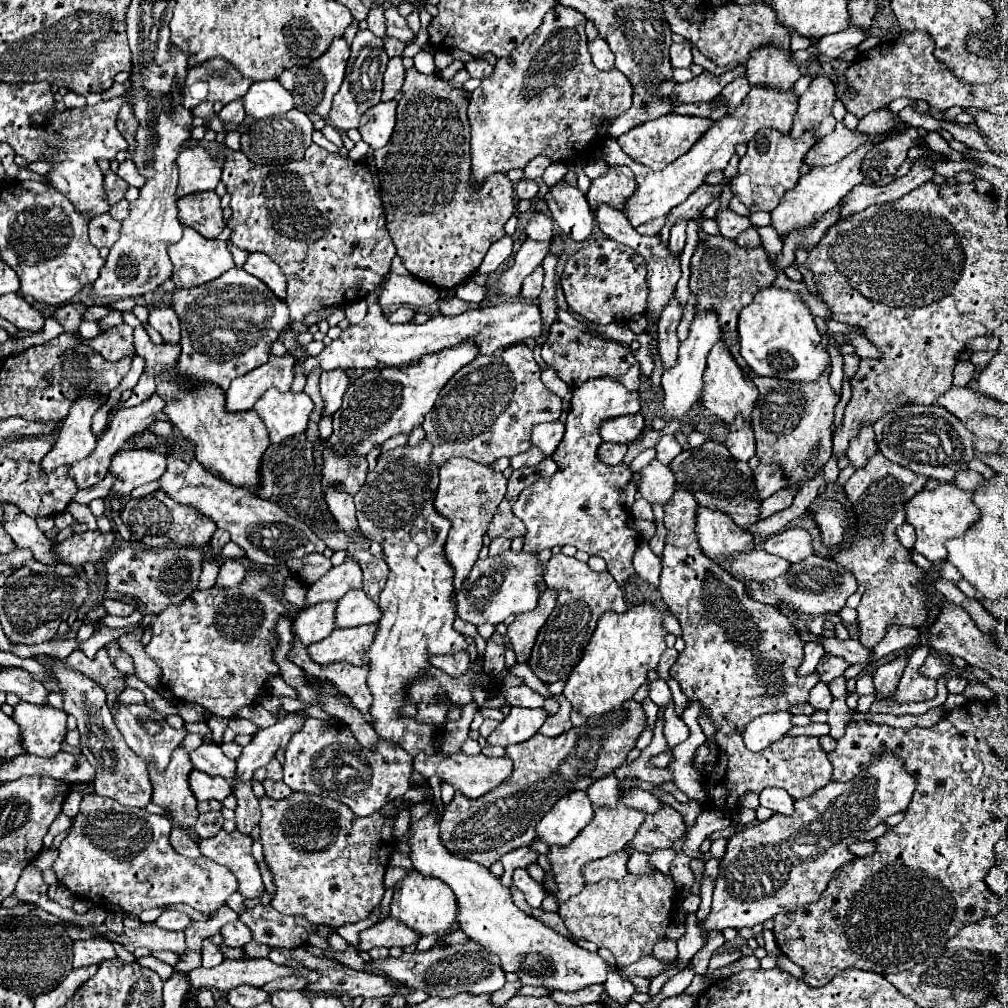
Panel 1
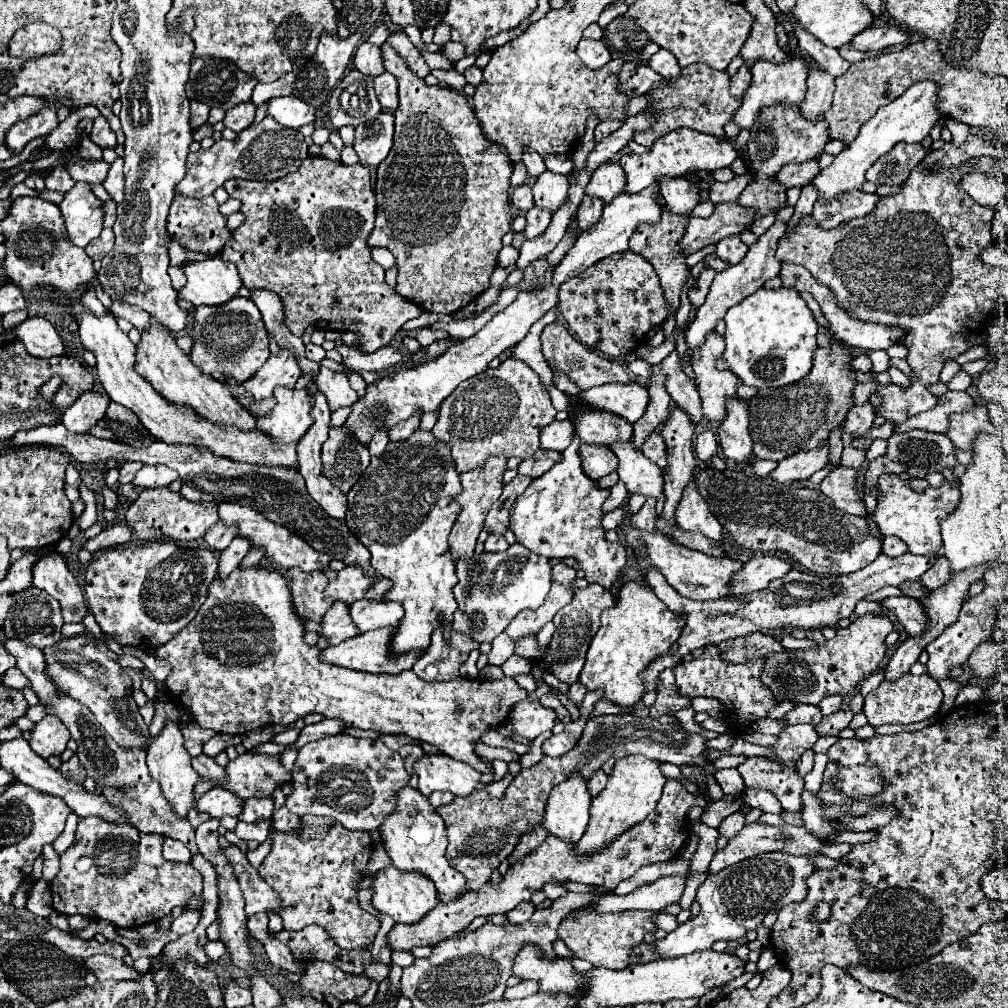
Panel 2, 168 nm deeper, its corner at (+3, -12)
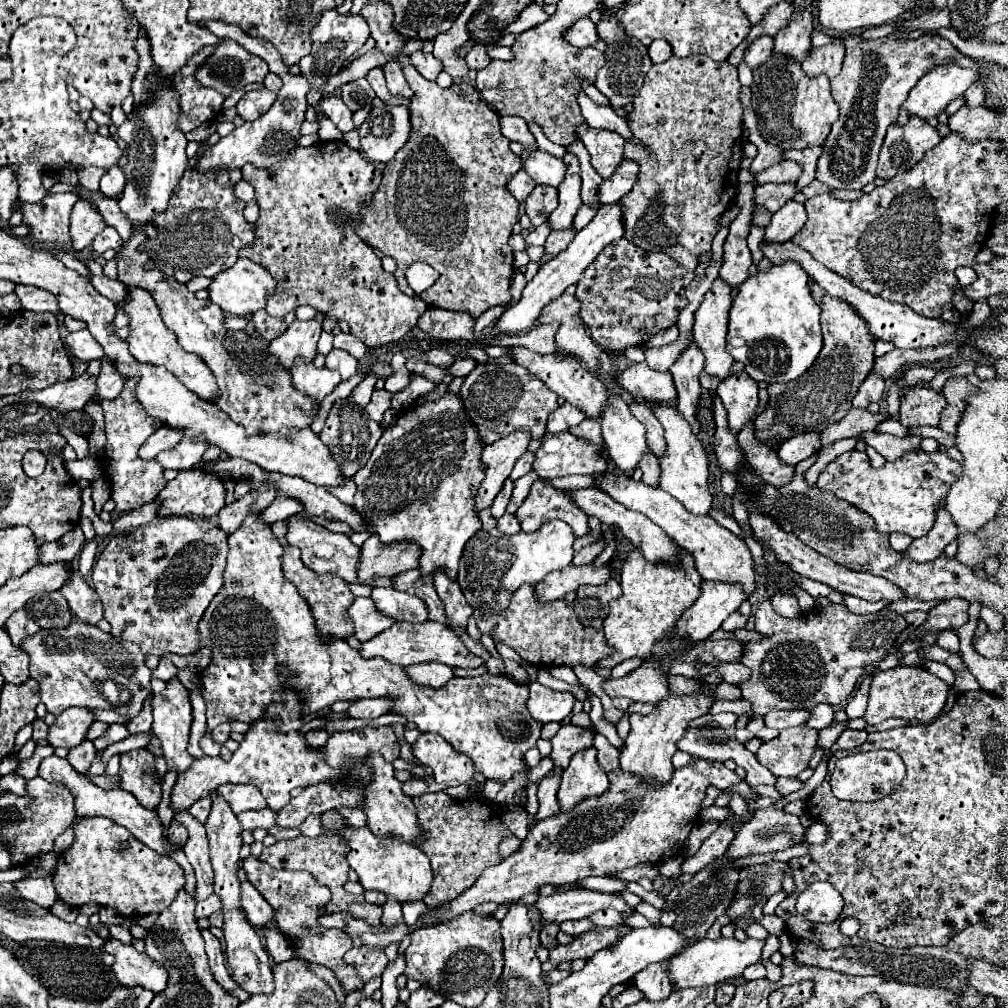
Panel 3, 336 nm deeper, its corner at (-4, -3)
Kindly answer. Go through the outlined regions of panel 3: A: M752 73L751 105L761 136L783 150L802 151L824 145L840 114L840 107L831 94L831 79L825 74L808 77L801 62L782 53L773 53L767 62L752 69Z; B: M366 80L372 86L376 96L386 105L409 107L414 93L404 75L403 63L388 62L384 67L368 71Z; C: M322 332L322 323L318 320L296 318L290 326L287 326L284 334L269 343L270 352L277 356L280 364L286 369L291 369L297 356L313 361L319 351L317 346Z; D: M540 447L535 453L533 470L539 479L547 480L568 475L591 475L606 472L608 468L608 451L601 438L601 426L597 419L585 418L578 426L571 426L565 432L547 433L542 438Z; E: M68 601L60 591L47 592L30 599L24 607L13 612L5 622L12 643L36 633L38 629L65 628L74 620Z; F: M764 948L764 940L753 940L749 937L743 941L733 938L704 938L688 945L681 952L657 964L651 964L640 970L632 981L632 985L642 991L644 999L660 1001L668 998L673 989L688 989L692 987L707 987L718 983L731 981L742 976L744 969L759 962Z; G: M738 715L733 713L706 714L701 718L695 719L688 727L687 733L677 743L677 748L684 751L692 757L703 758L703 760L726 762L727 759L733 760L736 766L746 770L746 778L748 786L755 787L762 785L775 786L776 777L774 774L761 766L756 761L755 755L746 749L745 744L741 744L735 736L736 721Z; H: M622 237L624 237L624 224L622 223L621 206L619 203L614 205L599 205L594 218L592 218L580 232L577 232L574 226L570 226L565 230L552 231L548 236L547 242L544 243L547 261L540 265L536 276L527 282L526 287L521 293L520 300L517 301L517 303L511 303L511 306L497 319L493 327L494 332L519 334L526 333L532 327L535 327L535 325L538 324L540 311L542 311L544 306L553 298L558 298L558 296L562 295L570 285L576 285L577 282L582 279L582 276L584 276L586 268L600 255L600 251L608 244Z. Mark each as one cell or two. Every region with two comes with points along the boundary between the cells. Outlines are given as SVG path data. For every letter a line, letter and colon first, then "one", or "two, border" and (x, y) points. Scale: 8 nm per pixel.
A: one
B: two, border (382, 67), (381, 70), (388, 91), (392, 95), (410, 99)
C: one
D: two, border (566, 431), (593, 442), (607, 456)
E: two, border (24, 607), (23, 609), (27, 615), (40, 628)
F: two, border (669, 959), (667, 964), (668, 974), (673, 988)
G: one
H: two, border (577, 232), (564, 249), (547, 259)

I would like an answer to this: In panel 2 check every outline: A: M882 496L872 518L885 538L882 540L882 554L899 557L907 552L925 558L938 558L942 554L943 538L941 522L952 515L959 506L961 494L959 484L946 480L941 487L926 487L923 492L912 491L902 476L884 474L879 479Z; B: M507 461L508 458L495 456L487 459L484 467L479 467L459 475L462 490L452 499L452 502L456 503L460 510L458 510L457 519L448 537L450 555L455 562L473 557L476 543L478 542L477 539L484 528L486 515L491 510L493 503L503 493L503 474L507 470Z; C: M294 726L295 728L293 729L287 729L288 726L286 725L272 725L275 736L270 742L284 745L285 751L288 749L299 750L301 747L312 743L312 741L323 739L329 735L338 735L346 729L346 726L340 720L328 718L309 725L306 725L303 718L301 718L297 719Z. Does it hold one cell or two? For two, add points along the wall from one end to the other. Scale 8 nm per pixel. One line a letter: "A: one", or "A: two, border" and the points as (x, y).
A: two, border (885, 536), (898, 536), (909, 551)
B: one
C: two, border (305, 724), (300, 729), (296, 739), (284, 745)

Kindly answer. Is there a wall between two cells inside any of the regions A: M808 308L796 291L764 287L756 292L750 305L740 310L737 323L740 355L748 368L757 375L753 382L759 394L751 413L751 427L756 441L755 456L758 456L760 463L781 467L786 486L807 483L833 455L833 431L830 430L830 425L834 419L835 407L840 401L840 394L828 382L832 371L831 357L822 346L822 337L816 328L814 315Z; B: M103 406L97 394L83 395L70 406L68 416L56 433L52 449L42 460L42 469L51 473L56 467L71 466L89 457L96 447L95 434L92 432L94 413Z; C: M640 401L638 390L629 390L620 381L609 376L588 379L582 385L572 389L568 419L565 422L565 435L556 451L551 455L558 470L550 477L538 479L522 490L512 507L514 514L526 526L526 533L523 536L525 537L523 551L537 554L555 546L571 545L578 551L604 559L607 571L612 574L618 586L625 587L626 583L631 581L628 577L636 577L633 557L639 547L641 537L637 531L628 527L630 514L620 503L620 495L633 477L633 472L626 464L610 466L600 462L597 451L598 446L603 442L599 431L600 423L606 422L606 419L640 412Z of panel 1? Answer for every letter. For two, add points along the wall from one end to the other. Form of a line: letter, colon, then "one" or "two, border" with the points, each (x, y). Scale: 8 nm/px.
A: two, border (829, 364), (817, 378), (810, 381), (796, 381), (773, 376), (757, 376)
B: one
C: one

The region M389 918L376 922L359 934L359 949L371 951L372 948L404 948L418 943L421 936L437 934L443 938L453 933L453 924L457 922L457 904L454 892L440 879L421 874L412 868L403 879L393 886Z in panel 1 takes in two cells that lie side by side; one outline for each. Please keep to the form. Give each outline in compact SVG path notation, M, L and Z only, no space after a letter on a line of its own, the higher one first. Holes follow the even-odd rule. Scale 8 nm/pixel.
M412 868L403 879L393 886L393 896L390 904L389 917L399 919L416 931L417 934L437 934L443 938L453 933L453 924L457 922L457 904L454 892L440 879L421 874Z
M389 917L365 929L359 934L359 949L371 951L372 948L404 948L418 943L421 935L401 923L399 919Z

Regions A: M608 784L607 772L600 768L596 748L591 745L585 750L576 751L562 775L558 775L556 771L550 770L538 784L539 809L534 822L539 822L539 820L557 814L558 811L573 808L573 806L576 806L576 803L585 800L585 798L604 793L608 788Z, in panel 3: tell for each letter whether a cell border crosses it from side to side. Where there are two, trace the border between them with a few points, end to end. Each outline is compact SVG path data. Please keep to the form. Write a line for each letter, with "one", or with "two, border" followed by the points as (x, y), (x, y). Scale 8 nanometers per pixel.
A: two, border (561, 775), (559, 788), (556, 793), (557, 802), (561, 810)

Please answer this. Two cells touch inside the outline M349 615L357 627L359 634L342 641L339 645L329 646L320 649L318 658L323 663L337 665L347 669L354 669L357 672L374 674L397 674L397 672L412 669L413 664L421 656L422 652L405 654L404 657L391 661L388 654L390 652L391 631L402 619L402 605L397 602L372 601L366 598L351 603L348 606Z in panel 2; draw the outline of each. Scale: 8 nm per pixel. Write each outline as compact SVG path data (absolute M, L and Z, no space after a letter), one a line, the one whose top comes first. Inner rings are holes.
M366 598L348 606L349 615L359 634L390 627L392 630L402 619L402 605L397 602L372 601Z
M390 627L374 629L365 633L357 634L350 637L346 641L342 641L339 645L329 646L326 649L320 649L318 658L323 663L337 665L347 669L354 669L357 672L374 673L374 674L397 674L397 672L412 669L413 664L421 656L422 652L405 654L404 657L391 661L388 654L390 652Z

